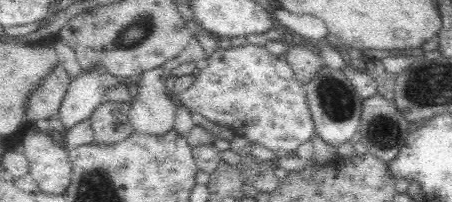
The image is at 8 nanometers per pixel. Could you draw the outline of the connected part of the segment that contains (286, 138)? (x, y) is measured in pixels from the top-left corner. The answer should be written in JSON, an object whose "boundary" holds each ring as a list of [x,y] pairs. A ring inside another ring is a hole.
{"boundary":[[[247,43],[243,47],[218,48],[207,60],[207,66],[195,76],[193,84],[182,92],[174,93],[184,106],[215,124],[226,126],[235,135],[247,138],[252,144],[257,143],[276,154],[295,152],[299,145],[314,137],[314,122],[305,98],[304,84],[295,78],[294,70],[285,59],[271,55],[264,46]]]}

